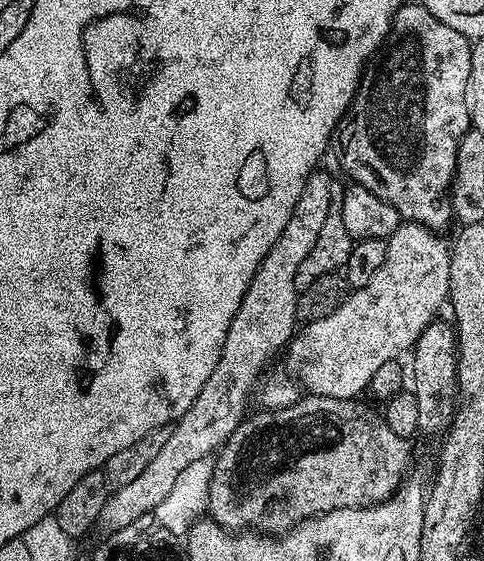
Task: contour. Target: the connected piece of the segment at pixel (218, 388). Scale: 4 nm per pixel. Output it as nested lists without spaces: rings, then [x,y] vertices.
[[[315,171],[305,180],[303,195],[299,195],[299,203],[295,203],[295,211],[291,211],[291,219],[287,219],[283,235],[275,239],[275,247],[267,251],[255,279],[251,279],[251,287],[247,287],[247,295],[243,295],[243,303],[227,331],[221,358],[219,363],[215,363],[215,371],[211,371],[211,379],[203,383],[203,391],[199,391],[195,403],[191,403],[189,410],[172,426],[167,447],[155,455],[154,461],[143,471],[143,475],[139,475],[139,479],[110,492],[99,522],[106,534],[117,533],[139,518],[149,517],[159,503],[167,499],[171,487],[175,487],[175,479],[183,475],[183,470],[198,459],[212,458],[245,420],[245,408],[249,405],[257,376],[264,371],[269,357],[290,344],[299,325],[299,290],[295,287],[295,271],[299,263],[307,259],[311,247],[315,247],[315,239],[319,239],[319,230],[327,220],[331,191],[335,187],[335,181],[321,172]]]

